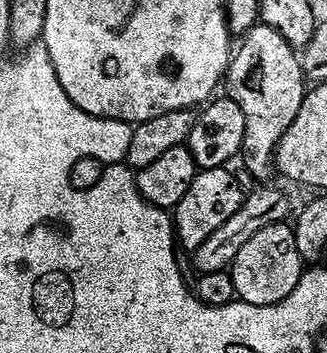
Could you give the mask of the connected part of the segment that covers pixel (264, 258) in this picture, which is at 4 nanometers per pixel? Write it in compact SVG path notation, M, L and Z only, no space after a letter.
M274 222L265 226L260 233L253 235L241 252L237 254L233 263L233 280L236 286L236 295L252 304L268 304L271 298L276 301L285 299L293 294L294 288L299 285L305 271L304 253L300 252L295 237L295 228L292 225Z

